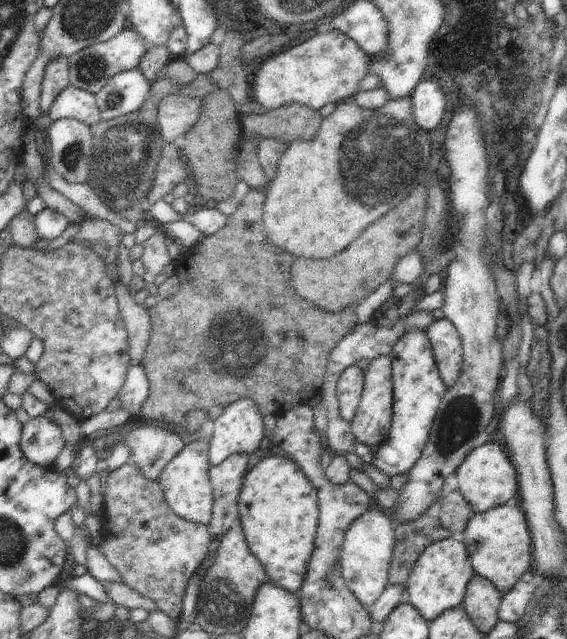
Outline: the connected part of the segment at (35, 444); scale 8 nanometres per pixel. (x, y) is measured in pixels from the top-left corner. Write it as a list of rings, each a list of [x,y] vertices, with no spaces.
[[[46,416],[30,418],[22,427],[19,447],[30,464],[54,468],[64,446],[61,428]]]

